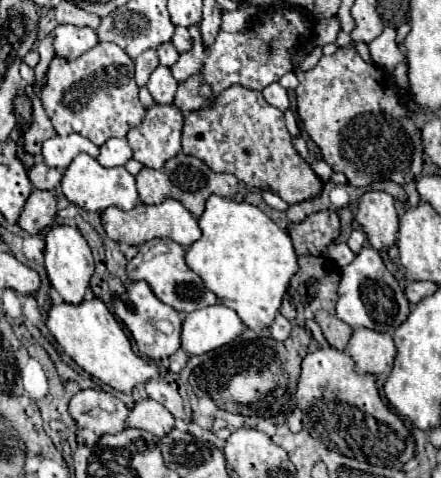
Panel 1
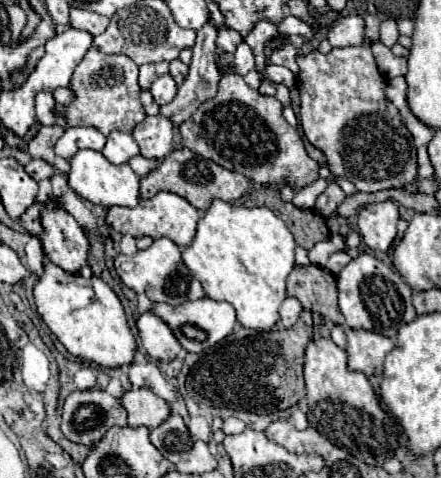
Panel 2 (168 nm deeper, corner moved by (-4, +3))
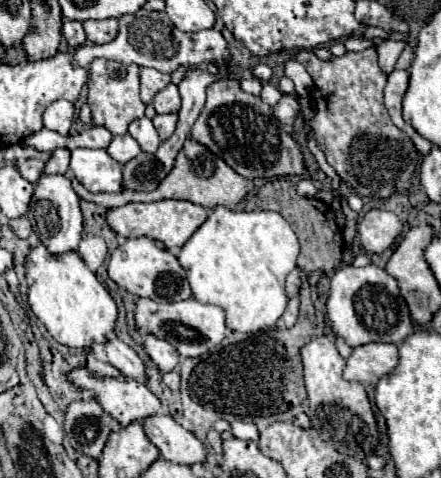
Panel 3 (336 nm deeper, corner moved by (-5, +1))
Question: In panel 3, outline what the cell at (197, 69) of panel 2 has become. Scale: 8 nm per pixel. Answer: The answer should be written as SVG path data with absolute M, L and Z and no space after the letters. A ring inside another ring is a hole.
M162 114L162 116L154 116L154 128L158 130L160 134L160 140L168 140L176 128L176 122L178 122L178 114Z

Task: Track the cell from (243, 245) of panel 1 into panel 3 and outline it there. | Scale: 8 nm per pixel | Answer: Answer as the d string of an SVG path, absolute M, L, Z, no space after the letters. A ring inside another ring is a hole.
M224 206L214 208L206 222L190 236L178 254L180 266L188 274L192 294L202 304L216 304L226 312L226 334L219 344L219 350L240 342L253 334L274 326L286 310L286 276L296 268L296 258L300 252L298 236L292 226L278 212L234 212Z

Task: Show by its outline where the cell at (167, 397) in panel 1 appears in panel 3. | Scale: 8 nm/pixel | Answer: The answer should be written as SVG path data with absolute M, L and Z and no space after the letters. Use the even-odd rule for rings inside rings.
M110 336L106 340L104 348L106 348L106 354L108 354L108 362L112 366L116 366L124 376L134 378L138 382L146 382L144 364L142 364L142 360L138 358L138 354L128 344L124 344L116 336Z

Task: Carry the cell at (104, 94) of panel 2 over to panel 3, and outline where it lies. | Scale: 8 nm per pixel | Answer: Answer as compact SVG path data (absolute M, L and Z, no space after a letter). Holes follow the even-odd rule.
M96 58L90 64L90 80L88 80L88 106L92 108L94 126L106 126L112 134L126 134L128 124L134 118L144 116L144 104L140 100L140 82L138 82L140 66L120 64L106 58Z

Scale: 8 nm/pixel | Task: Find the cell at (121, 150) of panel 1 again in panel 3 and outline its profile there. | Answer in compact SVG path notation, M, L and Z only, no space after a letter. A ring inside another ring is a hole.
M130 134L114 136L114 140L112 140L110 146L108 146L108 154L110 154L114 160L118 160L120 164L126 164L128 160L136 158L140 152L142 152L142 150L140 150L138 142L136 142Z

